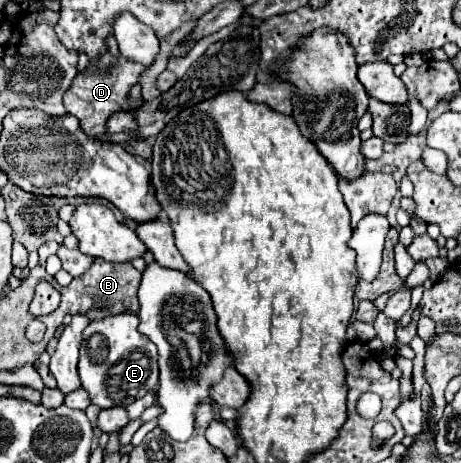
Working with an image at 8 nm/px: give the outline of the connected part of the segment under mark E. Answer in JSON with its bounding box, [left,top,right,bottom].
[79,312,159,408]

